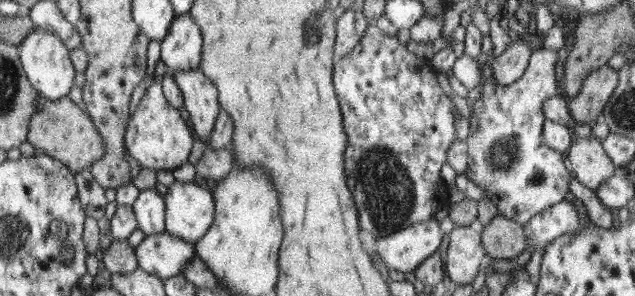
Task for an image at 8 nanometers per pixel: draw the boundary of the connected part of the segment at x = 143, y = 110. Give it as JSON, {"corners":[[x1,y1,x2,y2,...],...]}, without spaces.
{"corners":[[158,82,152,83,144,94,138,97,140,104,136,106,136,112,127,122,126,150,132,158,143,168,156,170,158,173,174,171,174,168,188,162,188,154,192,148,192,132,182,120,180,112,167,101,163,93,163,86]]}

